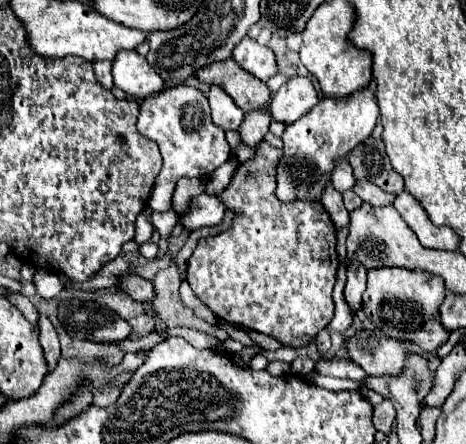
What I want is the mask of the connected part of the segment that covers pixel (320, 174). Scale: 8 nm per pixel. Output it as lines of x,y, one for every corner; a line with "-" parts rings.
366,88
364,92
354,92
354,96
350,96
348,100
324,98
298,122
286,126
282,134
284,154
276,168
278,200
320,200
326,184
332,180
332,170
336,162
344,160
350,154
350,150
354,150
354,146
362,144
362,140
366,140
372,134
378,116
380,112
376,106
376,98

